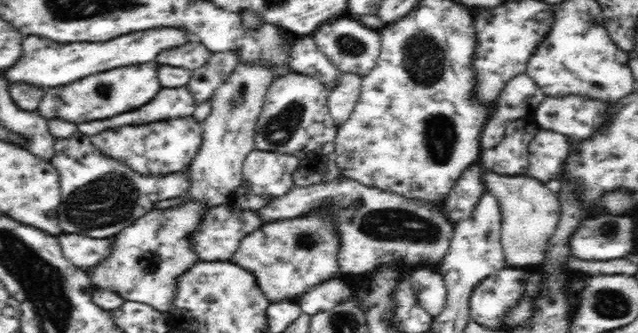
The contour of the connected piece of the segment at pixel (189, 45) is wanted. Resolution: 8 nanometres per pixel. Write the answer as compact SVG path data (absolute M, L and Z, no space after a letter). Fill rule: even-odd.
M193 40L187 41L181 47L173 47L173 49L167 49L167 51L159 53L155 63L193 71L203 67L209 57L211 57L211 53L202 44Z

